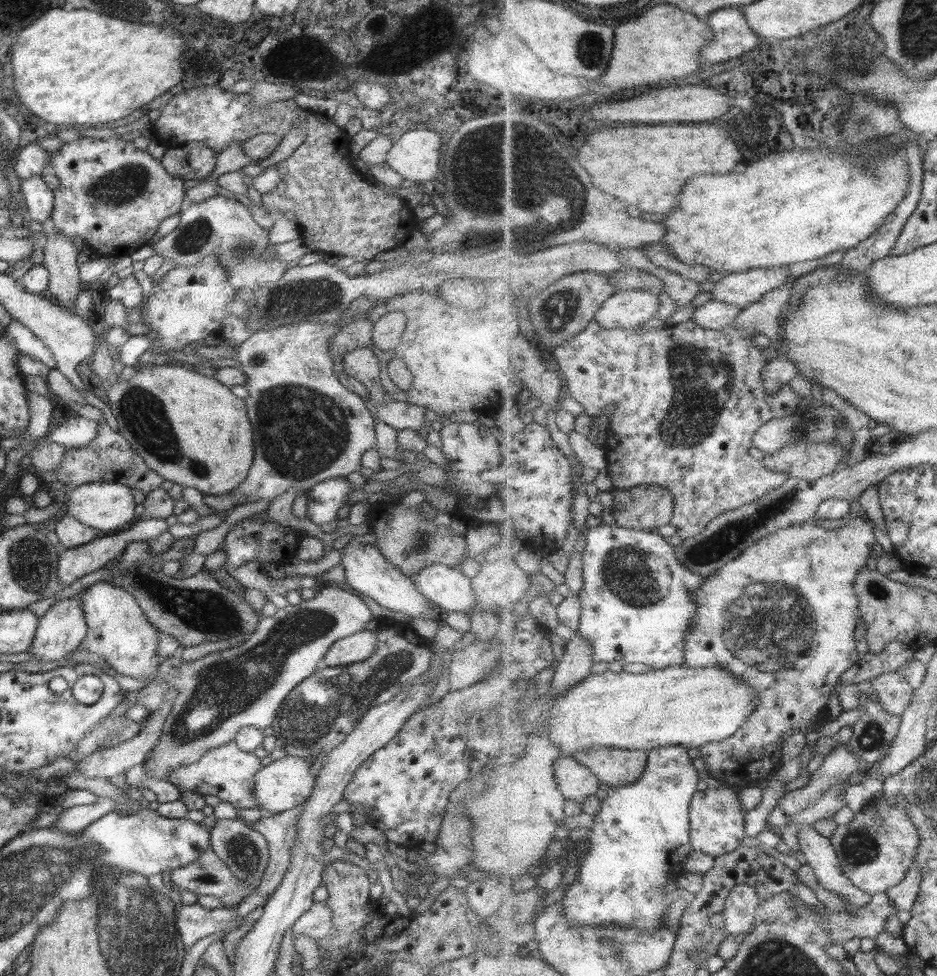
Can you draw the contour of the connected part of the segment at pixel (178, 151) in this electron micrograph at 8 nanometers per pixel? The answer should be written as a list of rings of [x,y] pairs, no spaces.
[[[189,142],[181,147],[165,150],[160,159],[162,167],[173,178],[201,180],[213,170],[215,153],[201,142]]]

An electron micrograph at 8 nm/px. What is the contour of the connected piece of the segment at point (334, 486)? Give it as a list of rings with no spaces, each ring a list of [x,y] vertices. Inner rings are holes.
[[[345,477],[329,478],[305,491],[306,519],[315,525],[337,521],[337,511],[353,492]]]

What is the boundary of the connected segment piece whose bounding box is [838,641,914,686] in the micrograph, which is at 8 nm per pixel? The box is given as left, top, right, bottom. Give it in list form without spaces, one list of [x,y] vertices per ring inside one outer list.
[[[890,642],[888,648],[880,652],[872,651],[865,654],[859,664],[847,670],[841,678],[839,685],[859,684],[865,680],[872,680],[883,673],[901,671],[913,659],[914,649],[903,642]]]

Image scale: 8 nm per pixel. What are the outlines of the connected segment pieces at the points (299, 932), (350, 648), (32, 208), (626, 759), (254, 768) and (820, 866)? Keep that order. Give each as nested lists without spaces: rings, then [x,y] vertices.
[[[313,902],[291,926],[292,938],[309,936],[313,940],[321,940],[334,932],[332,912],[325,902]]]
[[[360,631],[336,640],[327,648],[320,665],[334,667],[359,662],[367,658],[374,649],[374,633]]]
[[[36,174],[25,180],[20,179],[20,191],[23,200],[25,200],[28,219],[39,224],[48,222],[54,198],[52,191],[46,187],[41,175]]]
[[[601,745],[579,751],[574,758],[593,771],[601,783],[613,787],[634,783],[648,766],[648,751]]]
[[[227,741],[219,748],[201,754],[199,760],[167,771],[164,780],[171,782],[179,793],[189,791],[201,796],[212,794],[221,801],[229,802],[237,810],[253,807],[259,810],[252,797],[253,775],[259,770],[261,766],[257,756],[243,752],[237,748],[235,742]]]
[[[811,826],[798,830],[797,844],[819,880],[819,885],[825,890],[837,894],[841,899],[847,896],[854,908],[861,908],[871,902],[873,895],[855,886],[843,872],[839,855],[830,838],[819,834]]]

